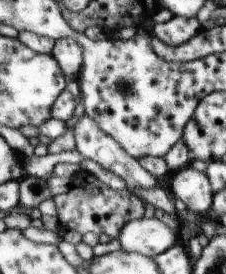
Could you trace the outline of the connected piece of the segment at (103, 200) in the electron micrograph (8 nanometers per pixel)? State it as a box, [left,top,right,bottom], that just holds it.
[56,171,146,240]

